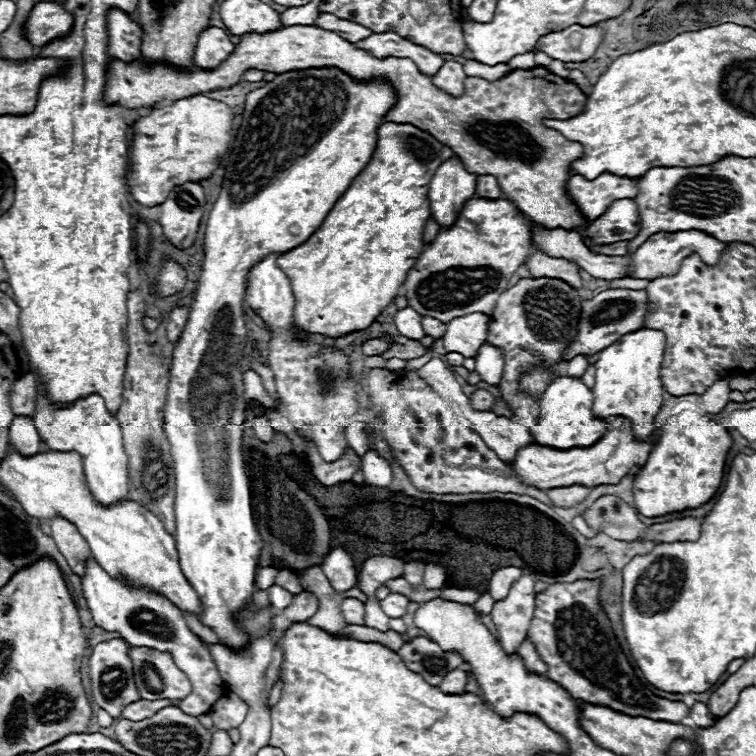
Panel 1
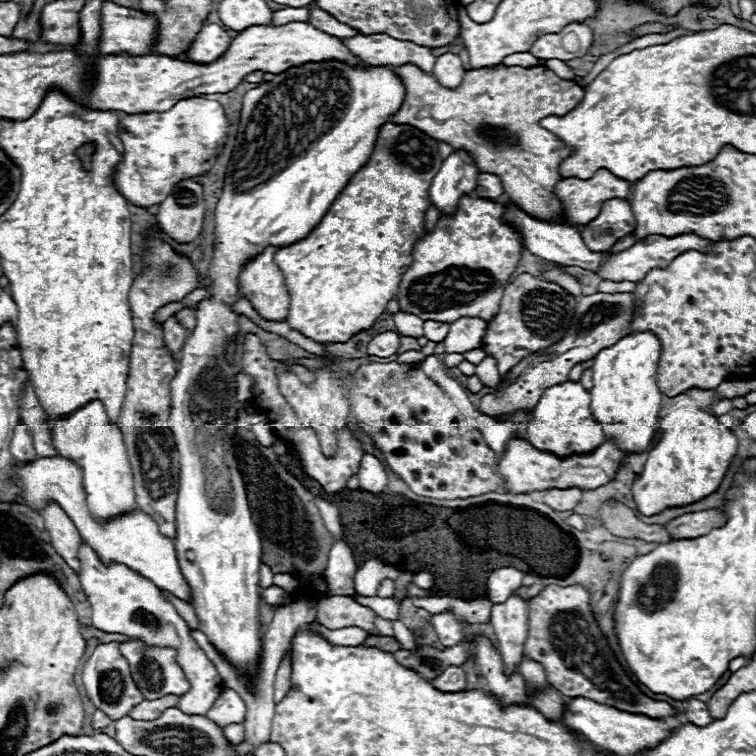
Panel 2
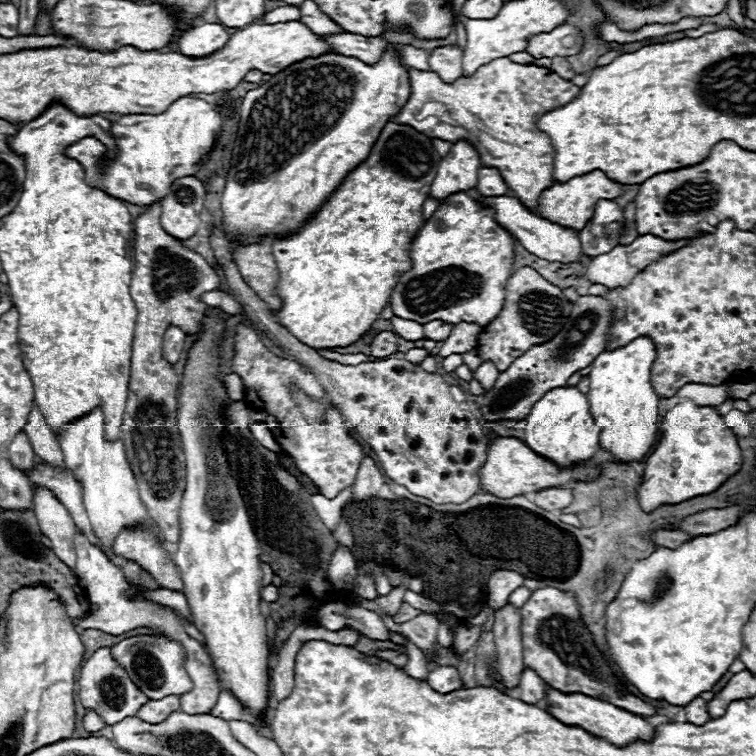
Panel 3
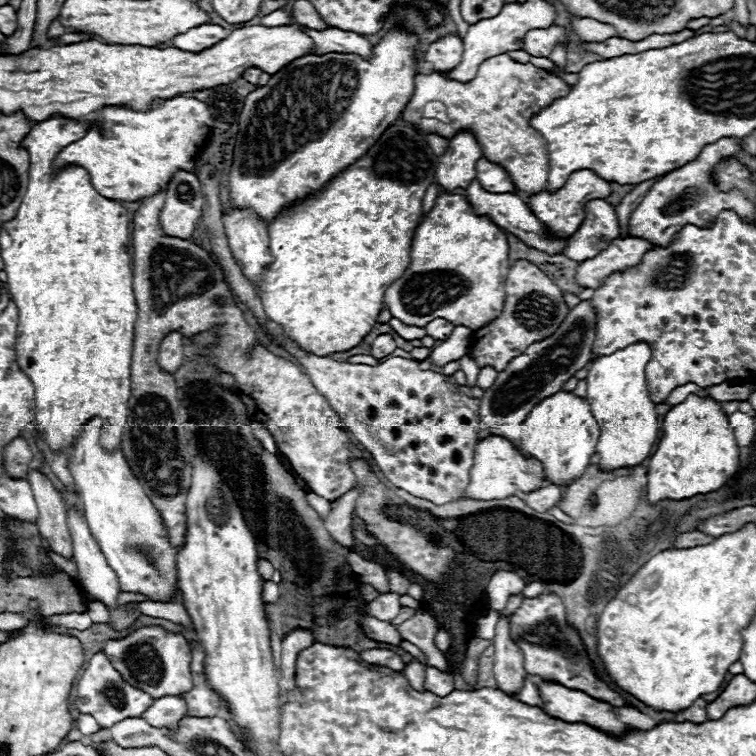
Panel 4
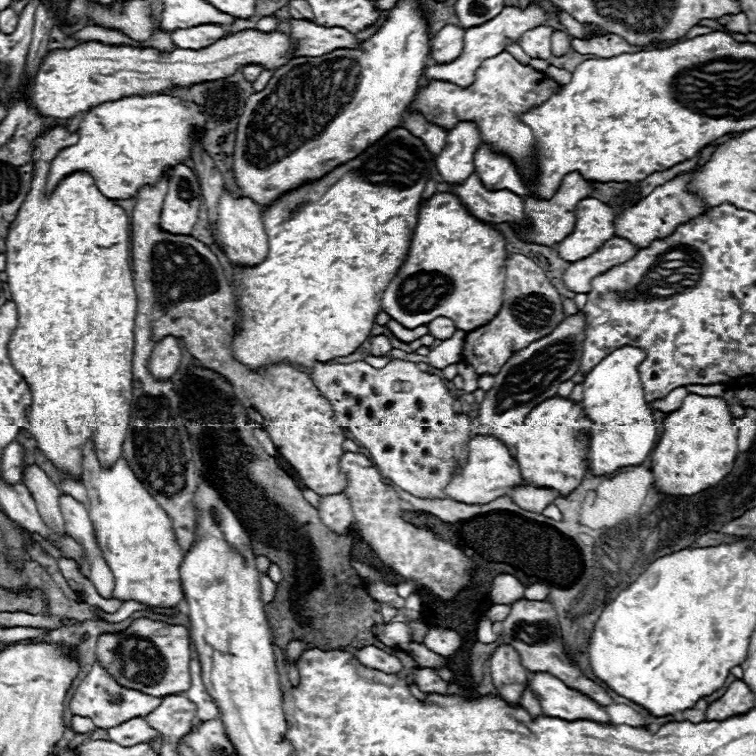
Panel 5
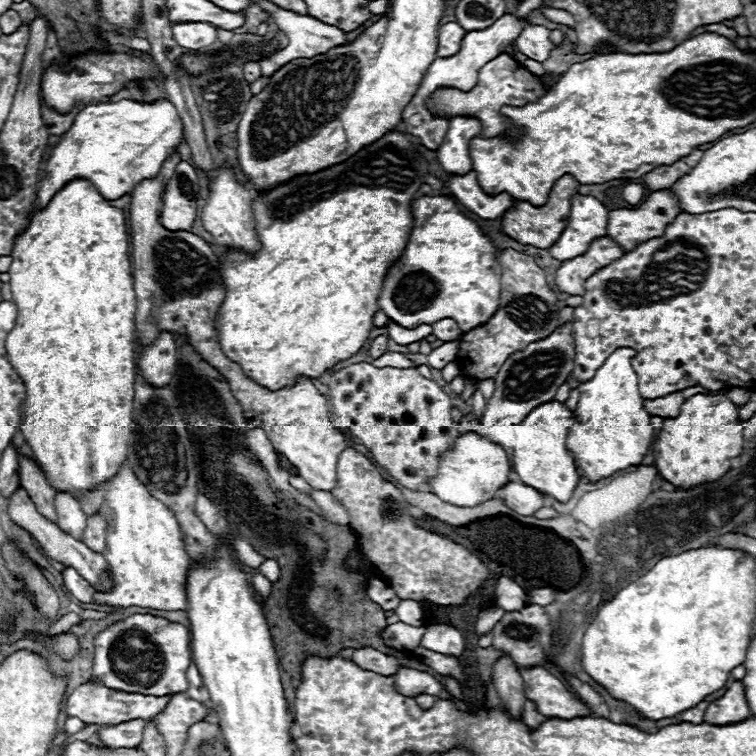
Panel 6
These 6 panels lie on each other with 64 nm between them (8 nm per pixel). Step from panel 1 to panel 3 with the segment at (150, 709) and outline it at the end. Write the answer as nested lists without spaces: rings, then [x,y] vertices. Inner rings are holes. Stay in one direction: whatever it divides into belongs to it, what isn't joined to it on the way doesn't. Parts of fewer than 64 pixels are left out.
[[[166,696],[166,698],[160,698],[160,700],[150,700],[150,702],[146,702],[136,716],[142,718],[144,722],[160,724],[160,722],[164,722],[174,710],[180,710],[180,698],[178,698],[178,696]]]

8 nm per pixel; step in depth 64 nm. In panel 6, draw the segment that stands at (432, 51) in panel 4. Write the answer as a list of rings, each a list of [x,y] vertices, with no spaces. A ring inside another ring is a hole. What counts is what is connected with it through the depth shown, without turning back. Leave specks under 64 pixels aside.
[[[448,22],[442,24],[438,30],[438,56],[448,58],[450,54],[456,54],[460,50],[462,38],[464,38],[466,30],[458,24],[458,22]]]

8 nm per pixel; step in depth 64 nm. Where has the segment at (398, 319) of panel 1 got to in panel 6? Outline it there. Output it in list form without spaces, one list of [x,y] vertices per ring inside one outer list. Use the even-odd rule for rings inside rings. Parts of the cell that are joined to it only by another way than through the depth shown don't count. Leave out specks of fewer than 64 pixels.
[[[390,322],[390,324],[388,324],[388,330],[390,330],[388,336],[390,336],[396,344],[402,344],[402,346],[412,344],[412,342],[418,342],[418,340],[422,340],[422,338],[426,338],[426,336],[432,334],[432,326],[430,326],[430,324],[422,324],[422,326],[418,326],[418,328],[408,330],[408,328],[402,328],[402,326]]]

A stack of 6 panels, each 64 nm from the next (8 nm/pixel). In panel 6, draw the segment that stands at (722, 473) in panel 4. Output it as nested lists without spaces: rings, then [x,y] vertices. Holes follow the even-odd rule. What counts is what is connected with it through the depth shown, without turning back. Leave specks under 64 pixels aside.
[[[696,394],[688,398],[676,418],[664,420],[652,454],[658,472],[676,488],[694,488],[722,478],[722,474],[730,470],[732,458],[742,454],[742,420],[738,418],[738,406],[726,394]]]

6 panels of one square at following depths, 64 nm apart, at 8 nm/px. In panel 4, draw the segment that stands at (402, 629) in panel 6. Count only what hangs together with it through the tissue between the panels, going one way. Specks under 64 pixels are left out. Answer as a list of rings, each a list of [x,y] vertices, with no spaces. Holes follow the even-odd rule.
[[[366,616],[366,620],[362,622],[362,628],[364,628],[366,636],[372,638],[372,640],[386,642],[386,644],[400,644],[402,642],[402,636],[400,636],[400,632],[396,630],[394,624],[382,622],[374,616]]]

